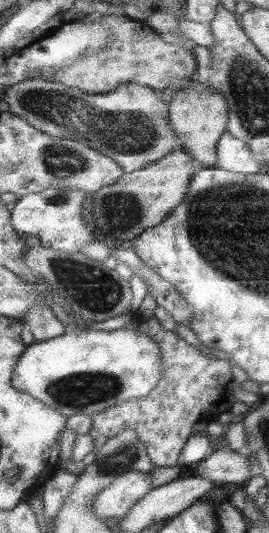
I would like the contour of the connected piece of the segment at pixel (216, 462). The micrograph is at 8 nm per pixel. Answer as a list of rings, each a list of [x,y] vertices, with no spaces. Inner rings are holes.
[[[227,448],[214,450],[195,465],[196,476],[207,478],[219,485],[239,484],[251,477],[251,464],[245,456]]]

